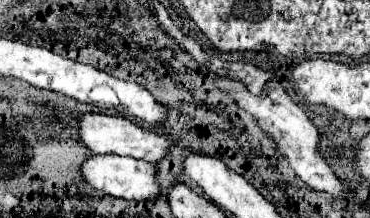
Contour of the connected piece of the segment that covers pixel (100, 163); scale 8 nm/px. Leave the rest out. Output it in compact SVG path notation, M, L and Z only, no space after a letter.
M91 155L79 165L79 175L83 181L87 181L93 189L123 197L123 199L135 199L135 201L147 201L155 199L159 195L159 187L155 183L155 169L149 161L137 161L131 157L119 157L119 155Z

